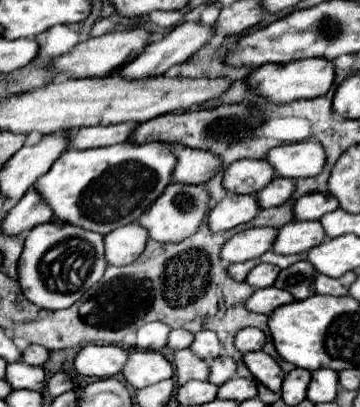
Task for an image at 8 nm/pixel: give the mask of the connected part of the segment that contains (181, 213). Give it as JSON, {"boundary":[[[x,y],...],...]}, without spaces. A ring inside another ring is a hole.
{"boundary":[[[172,182],[166,186],[166,192],[140,216],[140,224],[148,230],[150,238],[156,242],[180,242],[194,234],[208,210],[208,192],[204,186],[190,186]]]}

